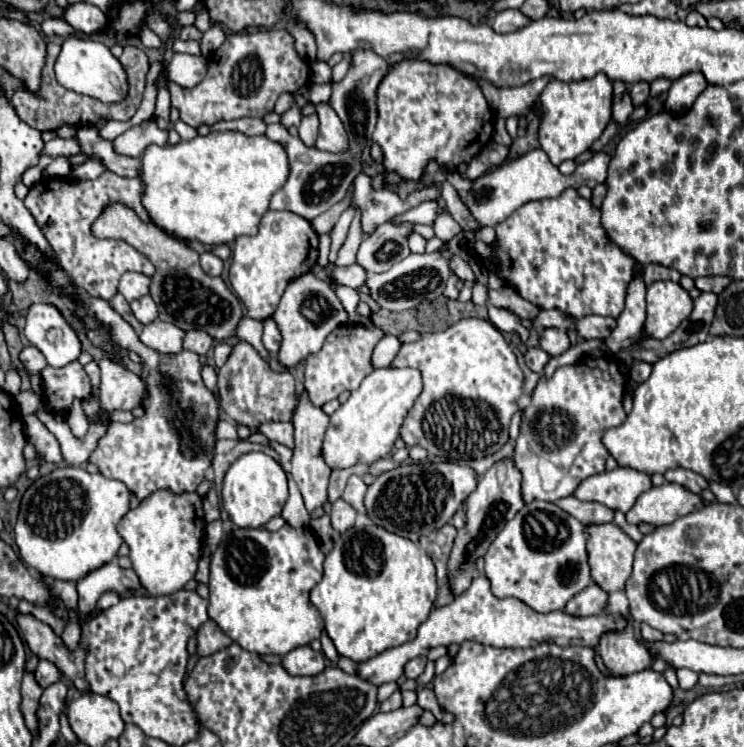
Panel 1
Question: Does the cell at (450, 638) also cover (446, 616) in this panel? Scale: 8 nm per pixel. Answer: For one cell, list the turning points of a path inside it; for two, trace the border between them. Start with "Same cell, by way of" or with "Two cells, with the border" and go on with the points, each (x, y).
Same cell, by way of (440, 628)

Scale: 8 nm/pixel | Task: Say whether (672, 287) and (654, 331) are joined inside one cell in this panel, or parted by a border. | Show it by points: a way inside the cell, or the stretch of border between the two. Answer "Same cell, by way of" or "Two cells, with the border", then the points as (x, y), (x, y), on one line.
Same cell, by way of (666, 303)

